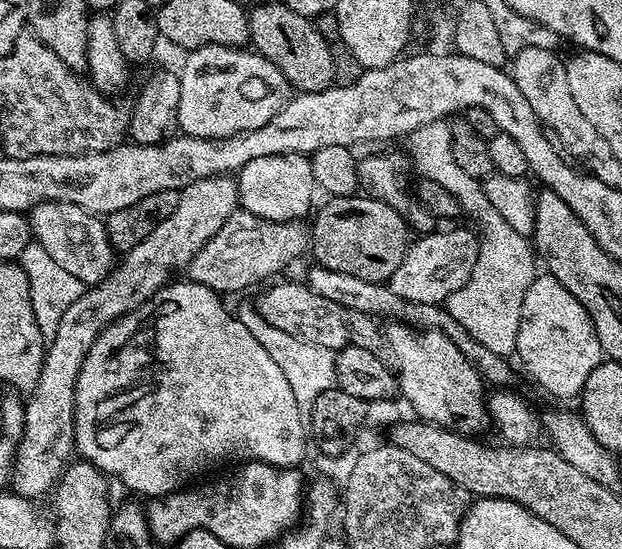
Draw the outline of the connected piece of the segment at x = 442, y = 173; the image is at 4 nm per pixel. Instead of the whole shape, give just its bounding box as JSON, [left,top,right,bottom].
[406,120,538,359]

